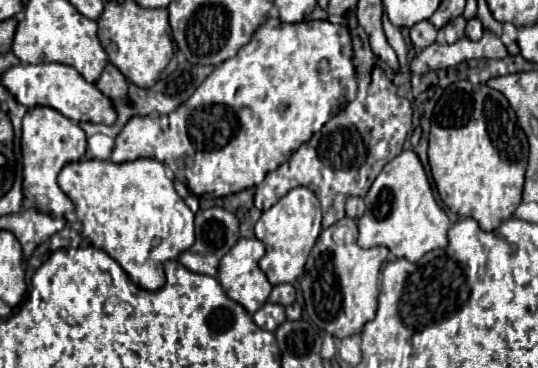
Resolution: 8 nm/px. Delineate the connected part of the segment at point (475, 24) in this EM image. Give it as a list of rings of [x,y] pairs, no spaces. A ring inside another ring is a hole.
[[[475,16],[471,20],[467,20],[467,30],[465,34],[471,38],[471,40],[479,40],[481,34],[483,34],[483,26],[481,26],[481,20]]]

